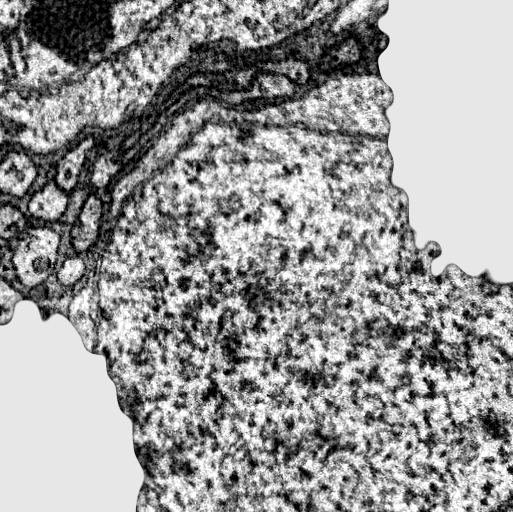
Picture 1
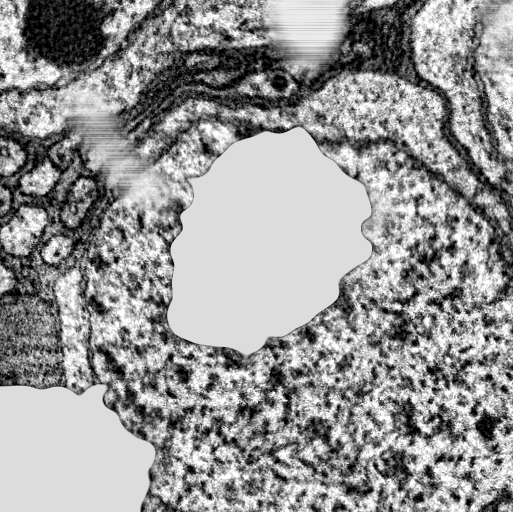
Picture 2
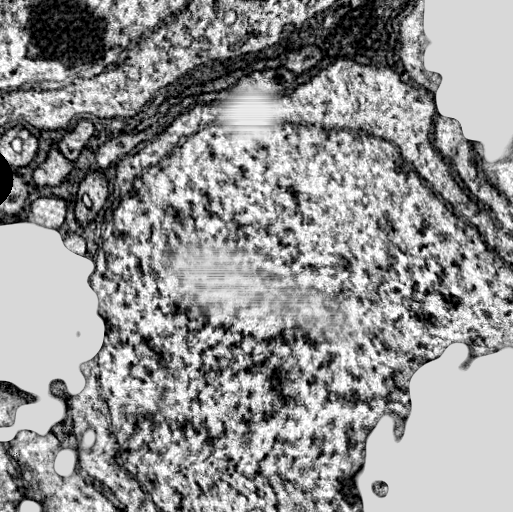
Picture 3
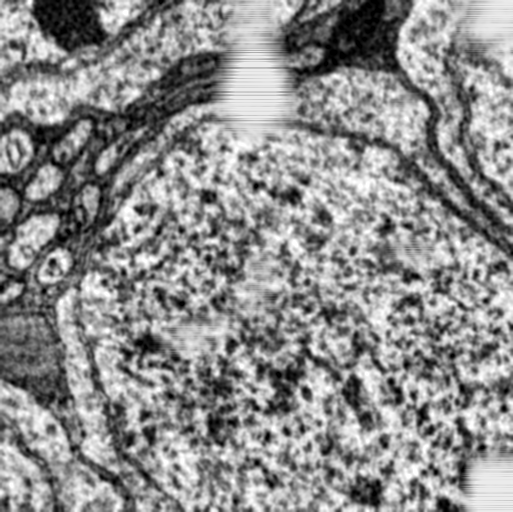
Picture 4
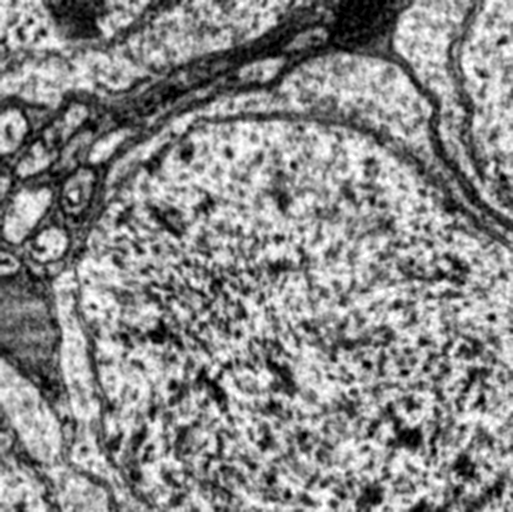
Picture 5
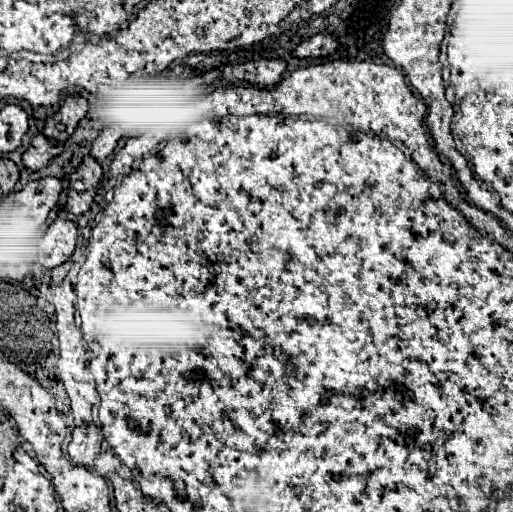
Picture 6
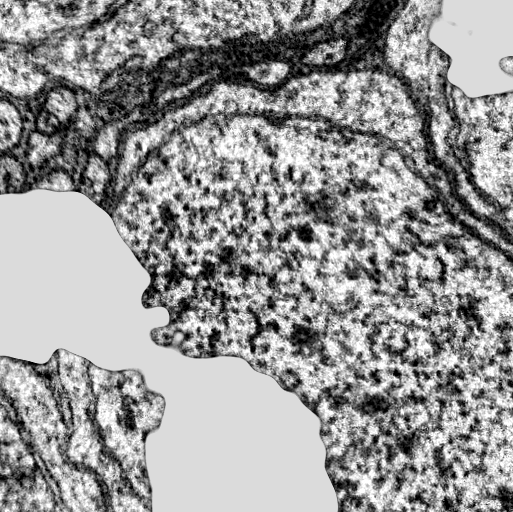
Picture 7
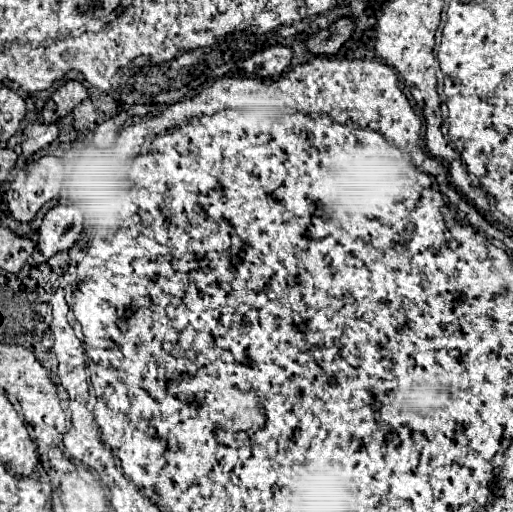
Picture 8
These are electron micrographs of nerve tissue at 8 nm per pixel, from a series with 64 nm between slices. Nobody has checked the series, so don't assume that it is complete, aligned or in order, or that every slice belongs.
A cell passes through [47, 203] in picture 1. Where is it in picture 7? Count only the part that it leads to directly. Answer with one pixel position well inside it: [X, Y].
[41, 146]

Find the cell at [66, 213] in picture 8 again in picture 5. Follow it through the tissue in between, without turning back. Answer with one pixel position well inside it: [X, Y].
[51, 244]

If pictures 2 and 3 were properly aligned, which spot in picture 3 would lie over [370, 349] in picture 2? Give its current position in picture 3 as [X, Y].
[368, 344]

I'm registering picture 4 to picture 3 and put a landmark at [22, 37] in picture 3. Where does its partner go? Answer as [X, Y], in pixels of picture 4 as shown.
[27, 20]

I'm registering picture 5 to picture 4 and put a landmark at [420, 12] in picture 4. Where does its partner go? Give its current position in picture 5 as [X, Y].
[426, 8]

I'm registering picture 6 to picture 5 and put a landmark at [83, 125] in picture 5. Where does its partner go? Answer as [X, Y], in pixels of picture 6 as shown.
[85, 126]

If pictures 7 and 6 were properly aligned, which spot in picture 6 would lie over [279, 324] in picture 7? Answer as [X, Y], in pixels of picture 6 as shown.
[279, 313]

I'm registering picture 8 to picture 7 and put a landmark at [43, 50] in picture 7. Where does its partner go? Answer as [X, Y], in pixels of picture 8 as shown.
[64, 51]

